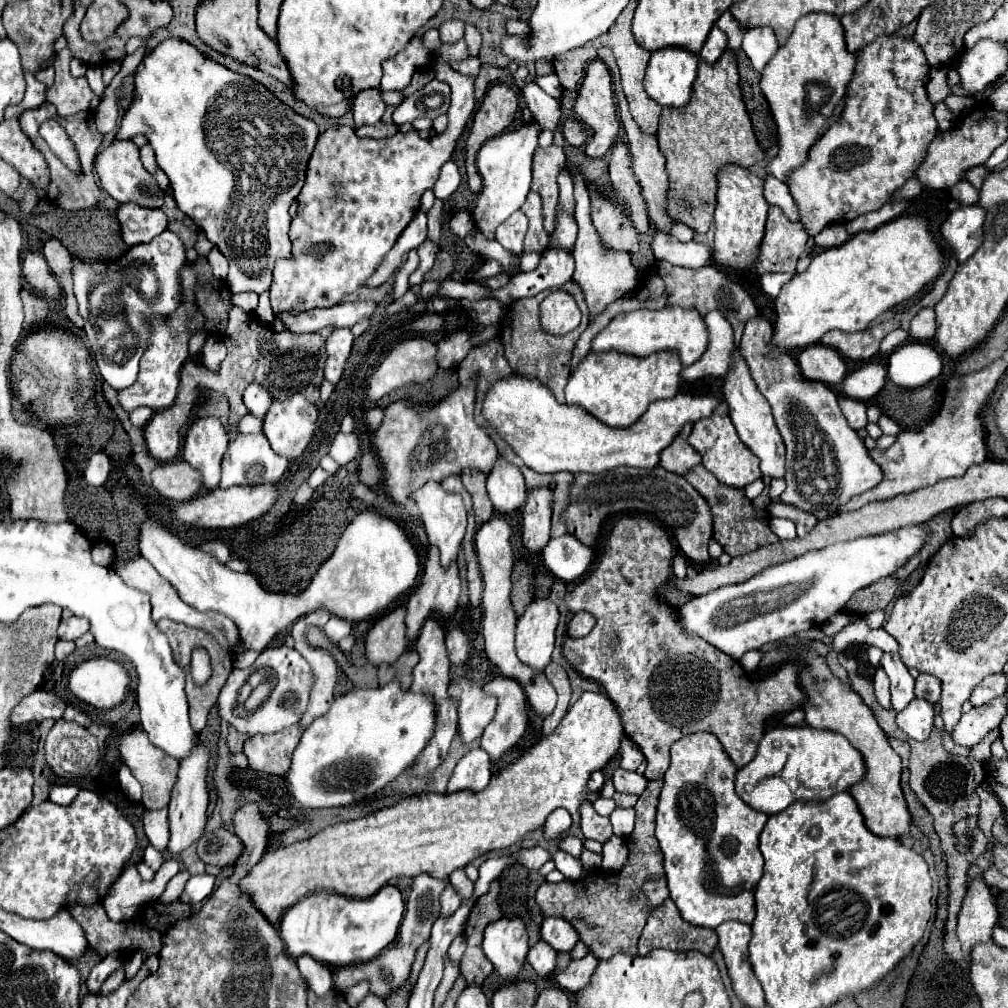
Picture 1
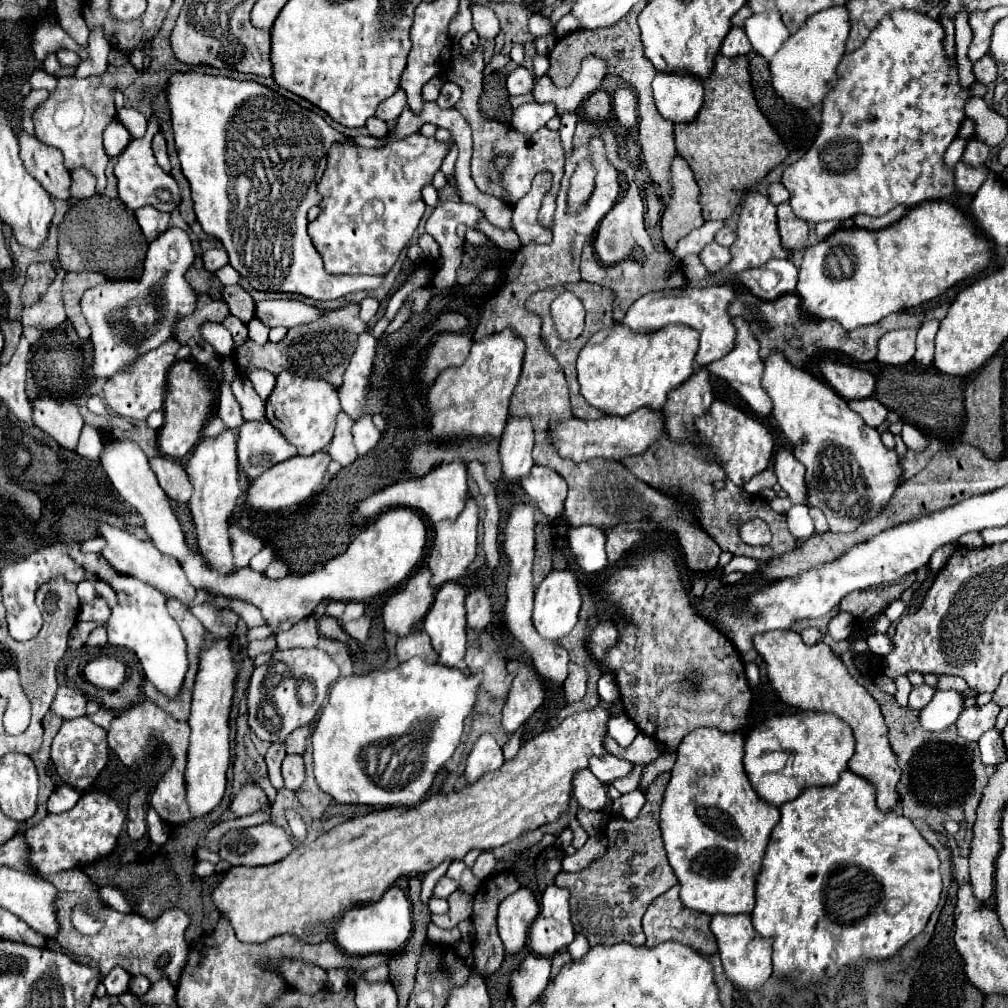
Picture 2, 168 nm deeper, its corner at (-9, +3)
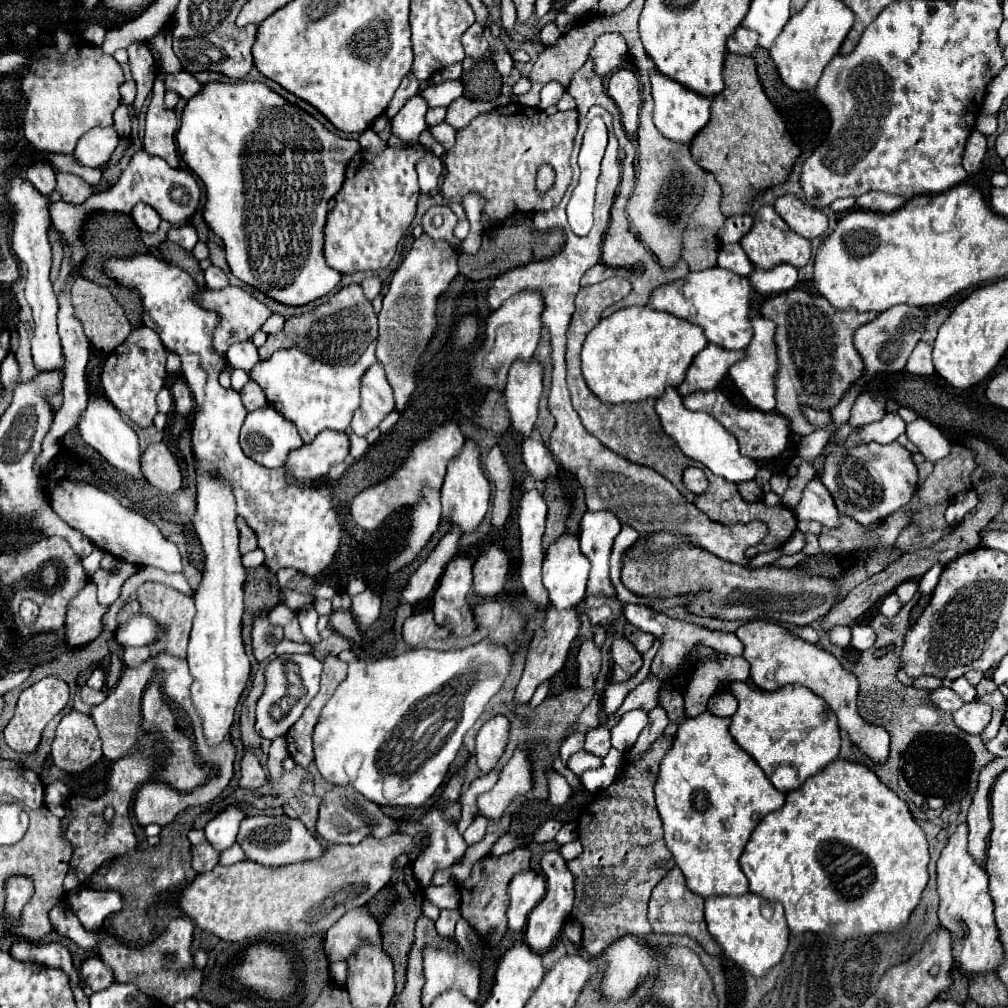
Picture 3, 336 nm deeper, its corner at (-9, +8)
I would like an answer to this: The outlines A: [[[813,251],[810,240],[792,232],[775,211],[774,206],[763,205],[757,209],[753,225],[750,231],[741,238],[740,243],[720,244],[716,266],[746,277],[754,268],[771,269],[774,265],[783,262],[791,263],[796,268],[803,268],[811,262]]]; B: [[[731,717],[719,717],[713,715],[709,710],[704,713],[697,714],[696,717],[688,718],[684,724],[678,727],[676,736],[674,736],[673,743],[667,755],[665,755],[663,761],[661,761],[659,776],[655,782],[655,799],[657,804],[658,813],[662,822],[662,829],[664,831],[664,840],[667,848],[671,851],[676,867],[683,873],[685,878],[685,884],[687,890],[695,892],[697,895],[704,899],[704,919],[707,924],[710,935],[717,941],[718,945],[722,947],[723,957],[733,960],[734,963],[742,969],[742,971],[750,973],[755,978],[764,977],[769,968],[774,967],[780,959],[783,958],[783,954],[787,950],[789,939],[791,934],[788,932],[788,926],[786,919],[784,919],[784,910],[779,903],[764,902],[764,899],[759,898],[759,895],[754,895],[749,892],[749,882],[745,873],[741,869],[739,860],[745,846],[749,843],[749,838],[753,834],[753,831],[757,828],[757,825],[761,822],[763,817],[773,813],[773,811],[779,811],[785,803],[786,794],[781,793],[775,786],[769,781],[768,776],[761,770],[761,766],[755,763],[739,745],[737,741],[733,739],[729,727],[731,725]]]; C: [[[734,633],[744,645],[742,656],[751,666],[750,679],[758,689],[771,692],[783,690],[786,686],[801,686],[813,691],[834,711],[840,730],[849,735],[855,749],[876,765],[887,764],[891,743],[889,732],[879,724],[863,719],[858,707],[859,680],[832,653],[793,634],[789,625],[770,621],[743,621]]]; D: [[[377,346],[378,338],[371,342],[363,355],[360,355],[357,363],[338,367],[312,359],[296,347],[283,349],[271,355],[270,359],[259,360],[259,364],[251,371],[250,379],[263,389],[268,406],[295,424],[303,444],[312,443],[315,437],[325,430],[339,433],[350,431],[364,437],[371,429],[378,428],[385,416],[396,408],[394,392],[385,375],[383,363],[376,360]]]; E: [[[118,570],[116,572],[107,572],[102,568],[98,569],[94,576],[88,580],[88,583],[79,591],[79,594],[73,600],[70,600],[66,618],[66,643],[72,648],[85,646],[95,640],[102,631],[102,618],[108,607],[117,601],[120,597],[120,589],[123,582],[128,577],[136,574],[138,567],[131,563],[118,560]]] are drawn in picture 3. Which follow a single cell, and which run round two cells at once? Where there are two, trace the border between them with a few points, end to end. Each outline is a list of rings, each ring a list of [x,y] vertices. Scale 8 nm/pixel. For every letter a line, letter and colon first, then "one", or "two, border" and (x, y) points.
A: two, border (740, 243), (740, 247), (754, 267)
B: two, border (748, 892), (739, 895), (714, 895), (704, 900)
C: one
D: two, border (376, 360), (360, 377), (359, 404), (352, 414), (349, 430)
E: two, border (91, 578), (97, 588), (97, 601), (107, 608)

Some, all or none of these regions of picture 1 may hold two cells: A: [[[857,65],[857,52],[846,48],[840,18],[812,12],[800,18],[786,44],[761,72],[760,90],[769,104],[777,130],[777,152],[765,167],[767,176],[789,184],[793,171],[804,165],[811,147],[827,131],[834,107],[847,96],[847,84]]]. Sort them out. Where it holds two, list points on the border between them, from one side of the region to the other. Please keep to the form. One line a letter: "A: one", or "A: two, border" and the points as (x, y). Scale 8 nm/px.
A: one

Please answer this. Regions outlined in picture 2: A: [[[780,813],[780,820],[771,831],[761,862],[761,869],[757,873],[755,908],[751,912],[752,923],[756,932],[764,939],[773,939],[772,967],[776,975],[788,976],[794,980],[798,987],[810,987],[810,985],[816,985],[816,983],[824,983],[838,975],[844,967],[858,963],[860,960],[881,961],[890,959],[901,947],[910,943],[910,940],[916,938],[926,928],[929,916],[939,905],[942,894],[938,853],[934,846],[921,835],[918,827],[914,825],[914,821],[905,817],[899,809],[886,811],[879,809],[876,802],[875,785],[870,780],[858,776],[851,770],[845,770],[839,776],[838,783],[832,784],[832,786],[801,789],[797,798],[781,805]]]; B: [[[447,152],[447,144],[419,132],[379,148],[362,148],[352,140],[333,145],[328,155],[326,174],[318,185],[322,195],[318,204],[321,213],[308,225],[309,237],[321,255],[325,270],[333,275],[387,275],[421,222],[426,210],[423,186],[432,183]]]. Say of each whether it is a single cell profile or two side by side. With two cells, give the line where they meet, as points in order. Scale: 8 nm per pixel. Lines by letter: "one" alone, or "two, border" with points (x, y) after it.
A: one
B: one

